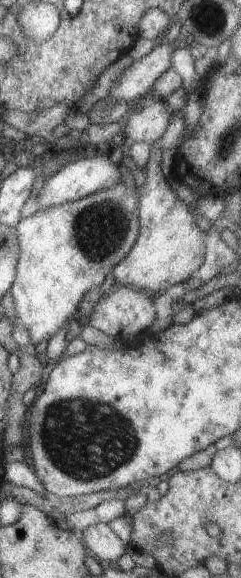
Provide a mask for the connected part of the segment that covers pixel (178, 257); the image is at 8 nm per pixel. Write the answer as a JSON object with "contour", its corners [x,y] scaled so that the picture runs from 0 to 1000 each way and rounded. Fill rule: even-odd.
{"contour":[[[647,256],[631,260],[622,275],[598,296],[610,303],[602,315],[573,327],[568,341],[577,401],[539,434],[523,445],[473,460],[465,478],[473,478],[477,495],[523,493],[589,503],[622,503],[639,509],[664,509],[680,502],[734,490],[755,490],[788,478],[809,476],[846,452],[846,429],[838,429],[834,412],[842,386],[813,381],[780,355],[768,353],[734,336],[701,324],[668,298],[668,263]]]}

